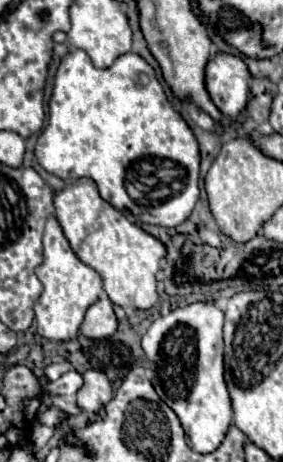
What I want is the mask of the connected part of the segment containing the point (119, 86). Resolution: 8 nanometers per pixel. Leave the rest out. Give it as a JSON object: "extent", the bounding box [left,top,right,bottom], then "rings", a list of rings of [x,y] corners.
{"extent":[36,49,200,227],"rings":[[[76,49],[76,51],[70,51],[58,71],[56,71],[56,77],[54,77],[54,91],[52,91],[52,99],[48,103],[48,125],[46,129],[40,133],[38,141],[36,141],[36,159],[38,163],[52,175],[64,179],[64,181],[78,181],[78,179],[92,179],[96,185],[98,185],[98,191],[100,191],[100,197],[104,201],[108,201],[110,205],[114,205],[116,209],[126,209],[130,215],[134,215],[136,219],[144,221],[144,223],[152,223],[152,225],[162,225],[162,227],[178,227],[180,223],[184,223],[196,201],[198,201],[198,171],[200,171],[200,147],[198,147],[198,141],[196,141],[196,135],[192,133],[192,129],[188,127],[188,123],[182,119],[182,115],[172,107],[172,103],[168,101],[162,85],[158,83],[156,79],[156,73],[154,69],[136,53],[126,53],[122,57],[118,57],[114,61],[112,67],[108,69],[98,69],[92,65],[90,57],[82,51],[82,49]]]}

